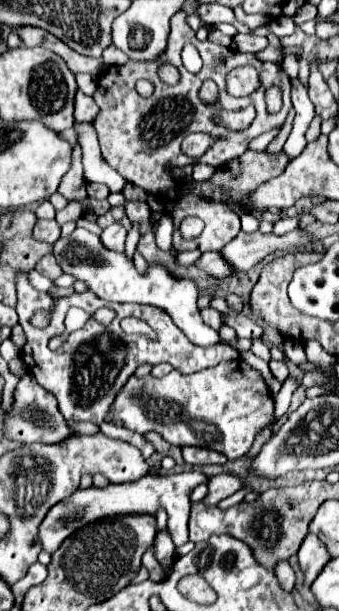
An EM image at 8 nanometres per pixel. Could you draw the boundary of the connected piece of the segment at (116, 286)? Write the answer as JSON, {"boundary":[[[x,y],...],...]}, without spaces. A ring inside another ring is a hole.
{"boundary":[[[75,229],[69,237],[59,239],[55,243],[55,257],[57,263],[63,267],[65,273],[75,275],[77,279],[85,281],[89,289],[99,295],[103,301],[109,303],[147,303],[147,305],[157,305],[165,309],[175,325],[189,337],[191,343],[201,345],[201,347],[211,347],[217,343],[225,343],[219,335],[219,331],[207,327],[199,315],[197,309],[197,285],[191,279],[175,279],[171,277],[163,267],[159,265],[149,265],[149,271],[145,275],[139,275],[133,267],[133,263],[123,255],[123,253],[113,253],[107,251],[99,237],[89,233],[87,229]]]}

